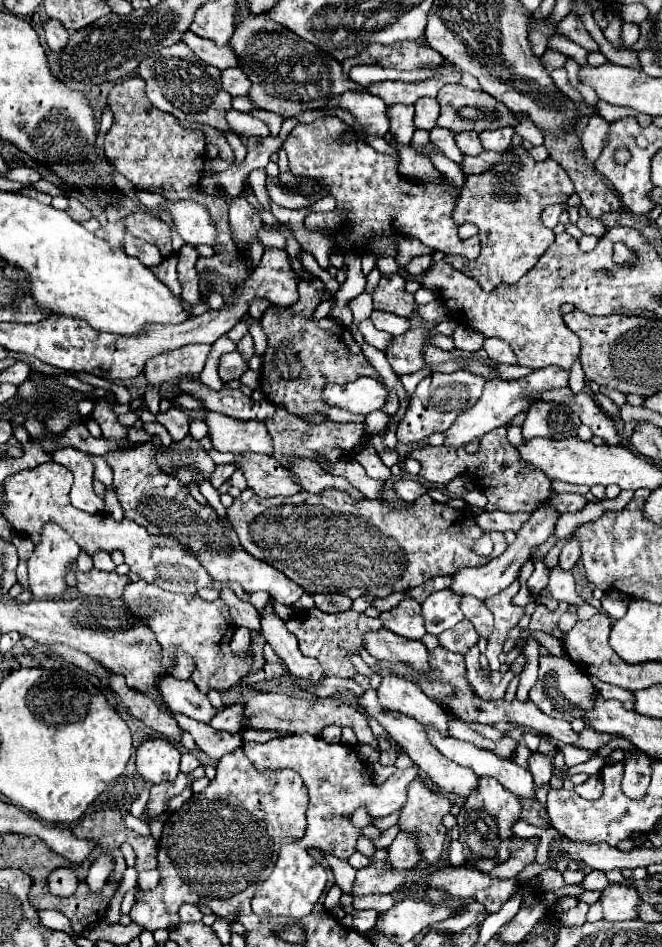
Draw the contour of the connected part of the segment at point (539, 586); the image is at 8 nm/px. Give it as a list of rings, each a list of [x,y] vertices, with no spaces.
[[[543,559],[536,560],[534,567],[534,571],[527,581],[527,586],[529,591],[536,596],[547,586],[550,570],[546,567]]]

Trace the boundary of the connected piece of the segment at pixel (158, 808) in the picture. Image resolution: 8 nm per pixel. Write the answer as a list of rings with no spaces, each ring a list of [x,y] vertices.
[[[179,774],[173,782],[163,782],[163,784],[153,786],[151,794],[149,794],[149,802],[145,806],[145,812],[141,814],[141,820],[147,822],[149,818],[155,818],[155,816],[163,814],[167,810],[169,798],[175,796],[175,794],[179,794],[189,782],[193,782],[191,774]]]

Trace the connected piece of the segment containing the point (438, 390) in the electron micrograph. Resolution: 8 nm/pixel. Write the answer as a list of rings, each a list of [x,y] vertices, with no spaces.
[[[463,370],[453,372],[453,374],[431,374],[423,378],[415,394],[411,396],[405,418],[401,420],[397,428],[397,440],[409,444],[409,442],[419,442],[423,438],[429,438],[435,432],[449,430],[459,414],[475,406],[475,402],[479,400],[483,392],[483,384],[485,384],[483,378],[475,378],[473,374],[463,372]]]

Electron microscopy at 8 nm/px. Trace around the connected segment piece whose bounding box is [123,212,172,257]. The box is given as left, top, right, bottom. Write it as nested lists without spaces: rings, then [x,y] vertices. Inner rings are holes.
[[[136,212],[125,217],[123,225],[125,230],[129,230],[133,236],[156,244],[164,257],[169,256],[168,253],[172,252],[169,226],[165,226],[165,222],[161,219],[146,212]]]

